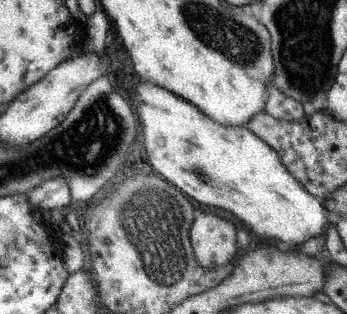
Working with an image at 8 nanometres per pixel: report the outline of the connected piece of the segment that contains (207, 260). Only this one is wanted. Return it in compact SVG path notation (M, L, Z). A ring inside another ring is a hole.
M195 212L188 238L197 265L206 270L223 267L238 251L233 223L211 213Z

